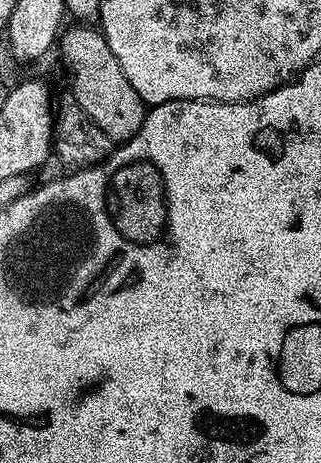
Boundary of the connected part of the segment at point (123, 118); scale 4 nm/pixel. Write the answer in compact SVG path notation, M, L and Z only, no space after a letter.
M72 25L61 34L58 47L64 50L64 63L72 70L72 95L85 115L83 118L95 130L110 137L113 144L119 145L134 137L144 124L146 104L126 81L126 73L122 73L122 65L118 65L114 53L110 53L103 34L92 25Z

